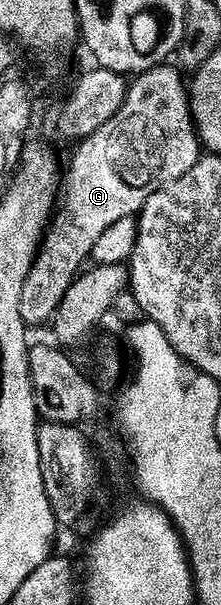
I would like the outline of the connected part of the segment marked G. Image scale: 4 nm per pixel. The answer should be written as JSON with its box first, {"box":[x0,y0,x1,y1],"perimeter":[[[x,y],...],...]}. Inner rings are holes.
{"box":[19,65,203,327],"perimeter":[[[169,65],[153,66],[150,70],[136,75],[126,85],[125,99],[119,112],[115,112],[115,116],[111,116],[107,124],[95,128],[91,136],[80,139],[72,147],[74,150],[69,158],[69,168],[63,172],[59,201],[19,292],[19,316],[26,327],[41,326],[44,322],[46,325],[53,318],[67,288],[81,274],[86,265],[84,262],[90,261],[93,245],[111,224],[117,223],[123,217],[140,214],[151,192],[163,188],[163,184],[171,184],[171,180],[179,180],[179,176],[183,176],[183,172],[187,172],[187,168],[194,166],[197,159],[202,157],[203,147],[189,111],[186,79],[181,79],[182,71],[176,65]]]}

